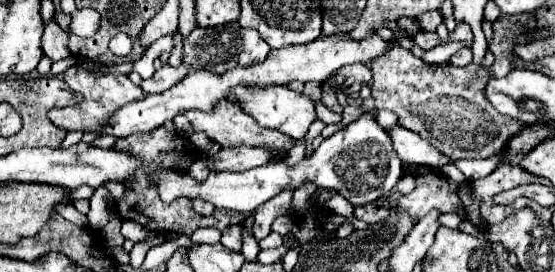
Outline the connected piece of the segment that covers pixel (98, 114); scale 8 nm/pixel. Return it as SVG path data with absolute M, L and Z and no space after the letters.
M71 67L65 71L65 83L73 89L83 93L83 101L79 105L73 107L63 107L63 109L51 109L49 111L49 119L57 125L63 127L67 131L79 129L79 131L99 131L103 125L107 125L107 121L111 119L111 115L121 109L123 105L131 103L131 101L141 101L145 97L145 91L137 85L131 83L131 79L123 73L111 73L111 75L95 75L89 69L83 67Z

